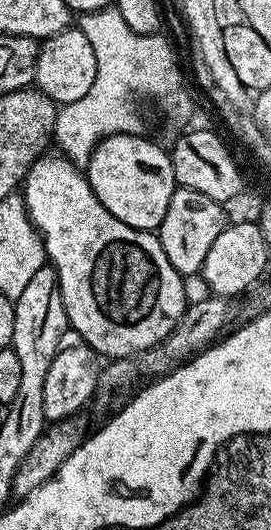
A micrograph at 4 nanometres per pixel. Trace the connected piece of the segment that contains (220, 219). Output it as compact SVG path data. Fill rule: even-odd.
M192 187L175 188L172 200L168 202L168 212L156 230L156 236L160 247L164 247L164 255L168 255L168 263L176 267L182 278L190 279L193 273L194 276L201 274L204 259L208 259L208 250L228 224L226 209L223 202L208 199L208 195L192 191Z

